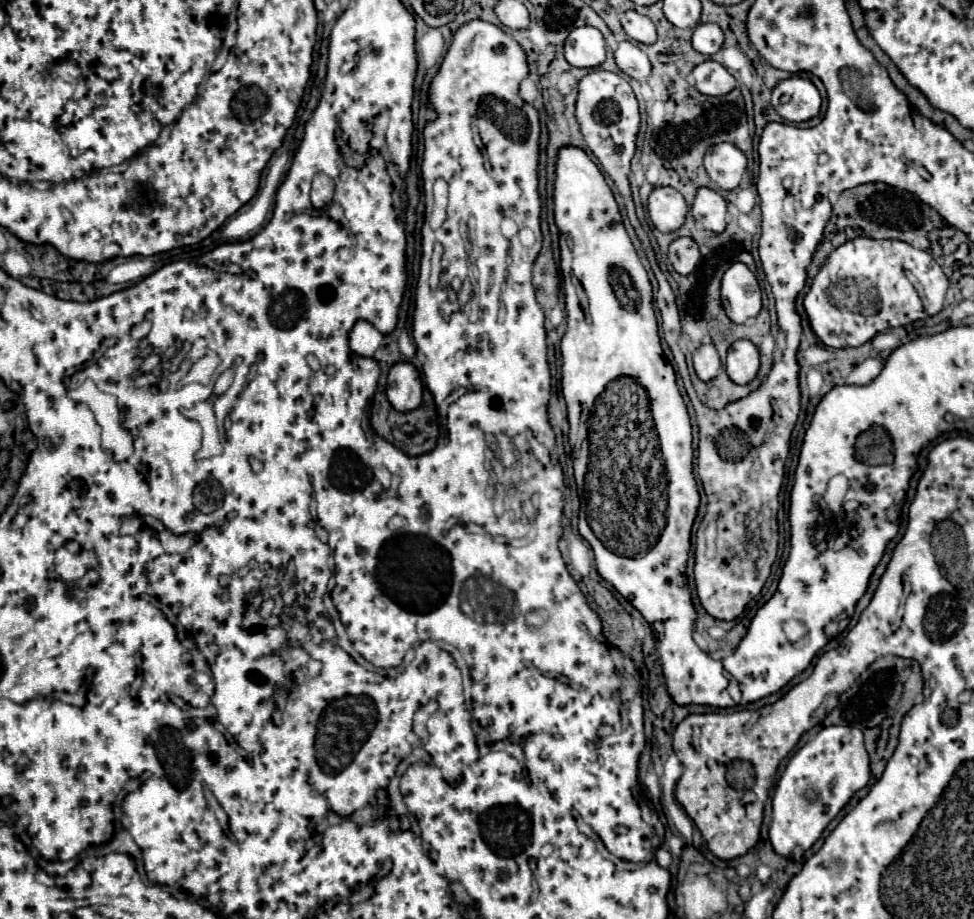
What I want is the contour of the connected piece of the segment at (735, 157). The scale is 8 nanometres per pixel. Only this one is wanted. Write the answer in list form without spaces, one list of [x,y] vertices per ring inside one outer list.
[[[730,143],[714,145],[704,155],[704,167],[714,183],[718,183],[722,189],[736,189],[742,181],[742,175],[746,171],[746,155]]]

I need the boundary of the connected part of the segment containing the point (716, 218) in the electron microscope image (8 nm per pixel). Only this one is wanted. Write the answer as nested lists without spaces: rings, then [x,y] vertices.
[[[698,189],[698,195],[692,205],[692,215],[698,225],[702,225],[708,231],[722,233],[728,225],[728,213],[726,213],[726,201],[712,189]]]

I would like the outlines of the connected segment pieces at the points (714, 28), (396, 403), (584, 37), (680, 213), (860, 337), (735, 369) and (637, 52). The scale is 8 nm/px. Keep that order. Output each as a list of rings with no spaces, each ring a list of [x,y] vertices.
[[[700,23],[694,27],[692,47],[702,55],[714,55],[724,43],[724,33],[716,23]]]
[[[396,363],[388,373],[386,395],[396,411],[414,411],[422,403],[422,381],[412,363]]]
[[[578,27],[568,35],[564,51],[570,65],[594,69],[606,59],[606,41],[596,27]]]
[[[656,187],[648,199],[648,213],[658,231],[676,231],[684,225],[688,205],[674,187]]]
[[[856,237],[854,241],[846,241],[846,245],[840,245],[834,253],[830,253],[804,297],[804,309],[808,313],[810,327],[824,345],[836,349],[860,347],[890,327],[902,327],[936,315],[944,305],[946,291],[946,275],[942,269],[938,269],[938,263],[928,252],[914,249],[904,241],[876,241],[868,237]]]
[[[744,339],[736,341],[730,347],[726,359],[728,377],[738,385],[746,385],[758,375],[758,369],[760,369],[760,353],[754,347],[754,343]]]
[[[622,41],[622,43],[618,43],[618,49],[616,49],[614,57],[616,57],[616,65],[628,77],[632,77],[636,81],[648,79],[648,75],[652,71],[652,65],[650,65],[650,59],[646,57],[646,53],[638,45],[634,45],[630,41]]]

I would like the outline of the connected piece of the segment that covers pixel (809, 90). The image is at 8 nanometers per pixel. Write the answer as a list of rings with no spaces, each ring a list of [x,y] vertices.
[[[788,77],[772,91],[772,107],[780,117],[792,123],[802,123],[816,117],[820,103],[820,93],[810,79]]]

